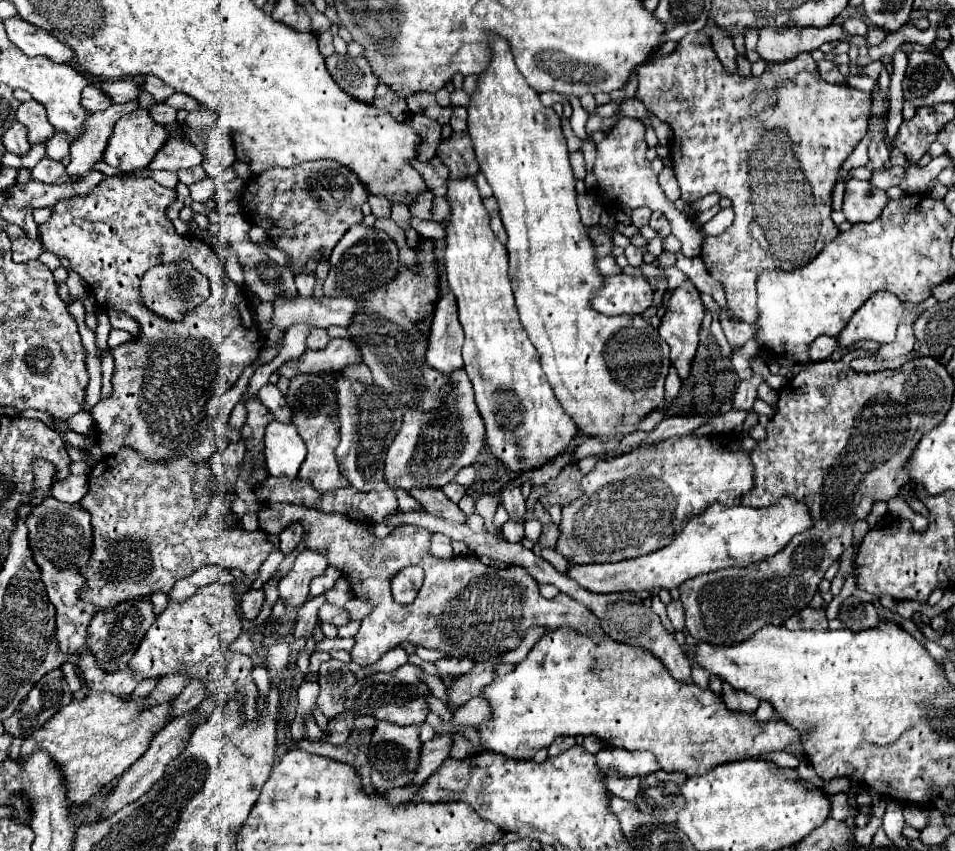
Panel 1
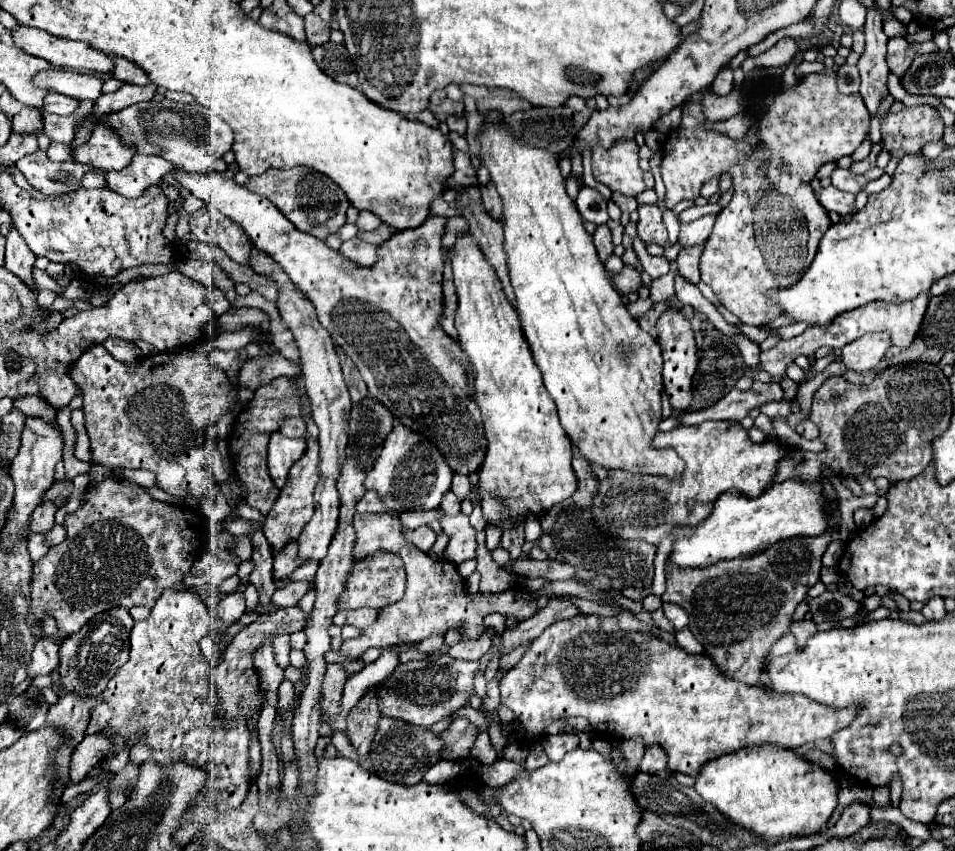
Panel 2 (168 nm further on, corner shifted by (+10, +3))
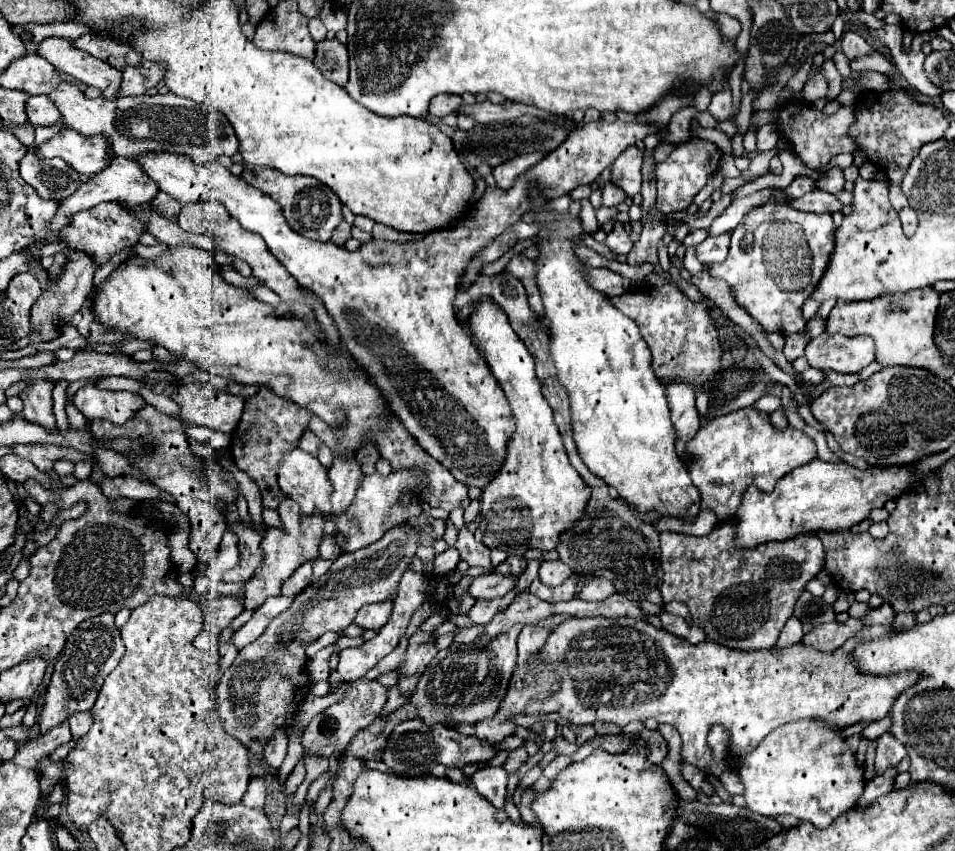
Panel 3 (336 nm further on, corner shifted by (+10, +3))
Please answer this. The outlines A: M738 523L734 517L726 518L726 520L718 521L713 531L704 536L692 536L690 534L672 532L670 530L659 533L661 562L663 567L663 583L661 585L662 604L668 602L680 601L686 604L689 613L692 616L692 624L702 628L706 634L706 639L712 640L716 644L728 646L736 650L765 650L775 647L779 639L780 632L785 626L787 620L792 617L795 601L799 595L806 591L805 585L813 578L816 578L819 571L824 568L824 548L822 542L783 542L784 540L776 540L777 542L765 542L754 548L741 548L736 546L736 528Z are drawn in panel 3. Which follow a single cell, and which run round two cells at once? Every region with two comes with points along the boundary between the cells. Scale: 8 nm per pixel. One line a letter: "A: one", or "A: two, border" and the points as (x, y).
A: one

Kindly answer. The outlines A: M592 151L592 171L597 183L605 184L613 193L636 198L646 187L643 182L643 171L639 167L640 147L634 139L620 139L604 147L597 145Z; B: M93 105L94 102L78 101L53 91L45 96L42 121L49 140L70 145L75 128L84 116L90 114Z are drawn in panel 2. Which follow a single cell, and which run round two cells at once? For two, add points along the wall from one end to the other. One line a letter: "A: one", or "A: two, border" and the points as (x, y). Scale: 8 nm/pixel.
A: one
B: two, border (80, 101), (78, 108), (69, 115), (43, 114)

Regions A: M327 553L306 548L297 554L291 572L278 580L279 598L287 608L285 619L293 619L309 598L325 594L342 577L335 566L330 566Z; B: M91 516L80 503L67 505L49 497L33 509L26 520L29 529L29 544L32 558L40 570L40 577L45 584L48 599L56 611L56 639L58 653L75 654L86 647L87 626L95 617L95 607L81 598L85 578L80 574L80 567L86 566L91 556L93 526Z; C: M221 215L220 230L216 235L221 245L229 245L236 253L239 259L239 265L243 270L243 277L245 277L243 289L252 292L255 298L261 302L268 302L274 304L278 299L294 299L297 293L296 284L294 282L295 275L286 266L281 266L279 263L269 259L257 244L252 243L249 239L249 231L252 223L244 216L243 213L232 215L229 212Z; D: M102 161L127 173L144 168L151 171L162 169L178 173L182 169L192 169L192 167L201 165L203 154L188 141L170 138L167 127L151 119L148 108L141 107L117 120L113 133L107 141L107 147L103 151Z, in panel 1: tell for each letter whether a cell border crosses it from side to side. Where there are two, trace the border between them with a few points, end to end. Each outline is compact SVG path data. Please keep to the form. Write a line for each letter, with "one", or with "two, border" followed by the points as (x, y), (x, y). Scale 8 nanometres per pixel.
A: two, border (329, 565), (321, 574), (315, 576), (309, 582), (309, 597)
B: one
C: one
D: two, border (169, 137), (156, 153), (145, 167)

